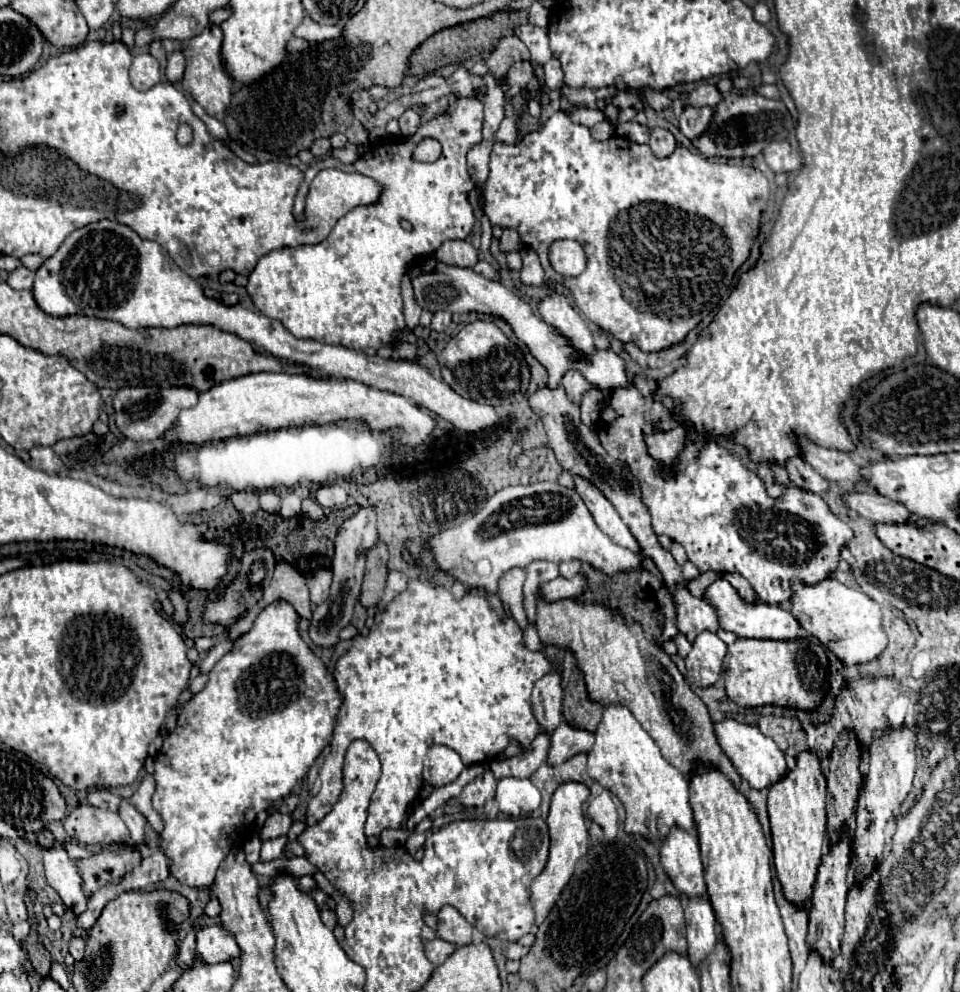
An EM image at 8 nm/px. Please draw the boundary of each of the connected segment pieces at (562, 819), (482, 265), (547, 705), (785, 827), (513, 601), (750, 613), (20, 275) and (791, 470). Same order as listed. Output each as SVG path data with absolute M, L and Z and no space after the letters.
M568 781L562 783L554 795L552 795L552 803L550 803L550 813L548 813L548 829L550 829L550 857L548 863L544 867L544 871L534 879L530 891L532 891L532 905L536 911L536 925L540 925L546 915L550 913L552 905L556 903L560 891L564 889L564 885L570 881L572 873L574 873L574 865L580 857L584 857L588 853L588 827L584 821L584 813L582 813L582 805L588 799L590 789L584 783L578 781Z
M478 261L474 267L472 267L478 275L482 275L482 277L486 277L486 279L492 279L492 281L498 281L498 271L490 265L490 263L486 263L486 261Z
M552 671L534 683L532 709L542 731L552 733L562 723L562 675Z
M800 751L796 767L790 769L778 783L770 785L768 815L772 827L774 865L784 895L796 905L806 905L812 897L812 885L826 837L826 777L814 751Z
M510 569L502 575L500 585L498 585L498 595L502 597L502 601L510 607L512 617L516 619L516 623L524 629L526 627L526 611L522 607L522 585L524 585L526 573L524 569Z
M716 579L712 585L706 587L704 591L704 599L716 609L720 627L724 631L732 631L738 637L754 637L754 639L796 639L798 637L798 627L800 623L782 607L774 607L762 601L754 601L754 603L746 603L738 591L734 591L734 587L726 581L726 579Z
M18 267L16 271L8 273L6 283L14 289L30 289L34 285L34 271L30 271L26 267Z
M790 457L786 461L786 471L790 475L790 481L806 491L812 493L822 493L828 489L828 481L820 477L808 463L804 463L800 457Z

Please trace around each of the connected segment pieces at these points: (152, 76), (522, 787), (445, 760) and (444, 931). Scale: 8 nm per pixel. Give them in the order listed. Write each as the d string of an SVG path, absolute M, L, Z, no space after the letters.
M140 53L134 57L130 67L130 83L136 91L148 91L160 83L160 67L150 53Z
M504 777L498 781L496 801L502 813L516 819L540 807L540 791L530 783L530 779Z
M432 745L424 759L424 781L432 787L444 787L452 783L464 769L458 753L444 745Z
M450 905L438 911L438 937L454 945L468 945L472 941L472 925Z

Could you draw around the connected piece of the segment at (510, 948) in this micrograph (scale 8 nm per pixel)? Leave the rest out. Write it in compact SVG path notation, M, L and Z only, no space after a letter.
M508 943L508 945L504 945L504 955L506 955L506 959L514 959L514 961L518 961L522 955L526 955L528 953L528 947L522 947L522 945L518 945L518 943Z

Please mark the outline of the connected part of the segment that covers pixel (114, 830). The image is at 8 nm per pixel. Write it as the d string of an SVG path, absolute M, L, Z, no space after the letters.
M78 805L64 821L68 837L90 845L122 843L128 837L128 829L118 813L98 807Z

